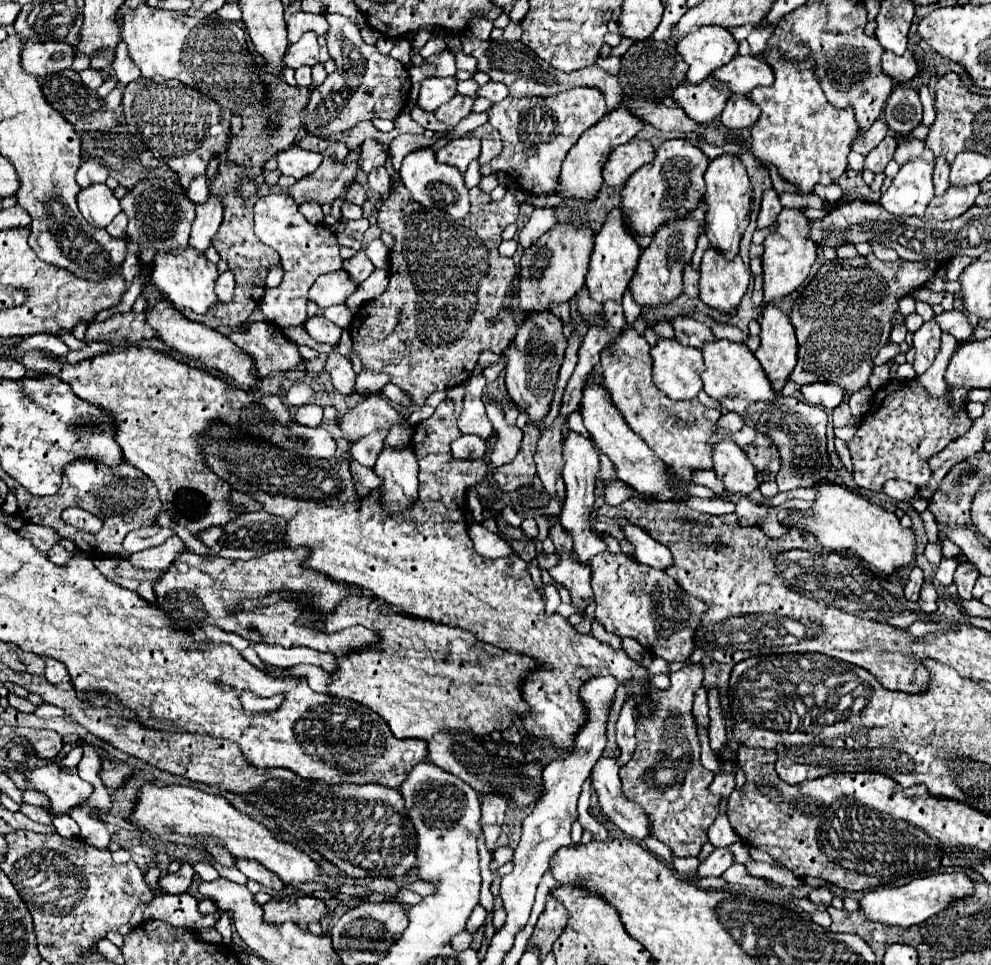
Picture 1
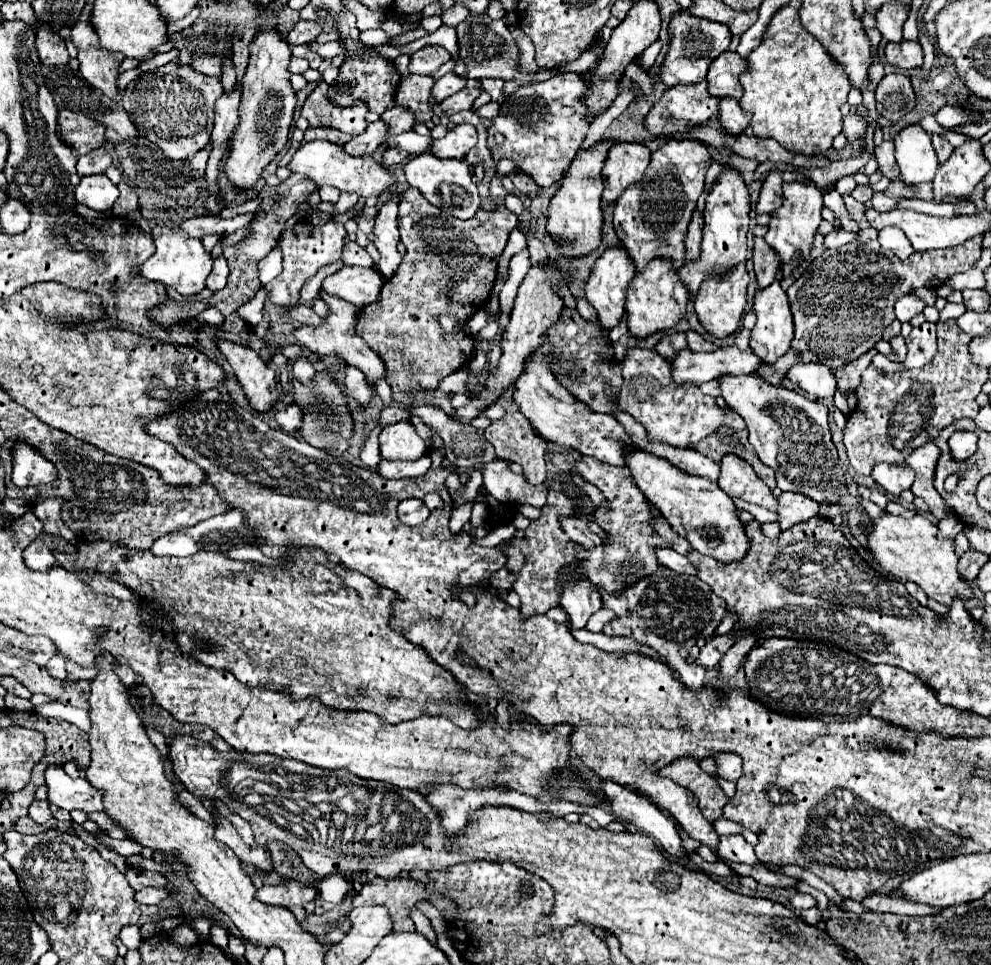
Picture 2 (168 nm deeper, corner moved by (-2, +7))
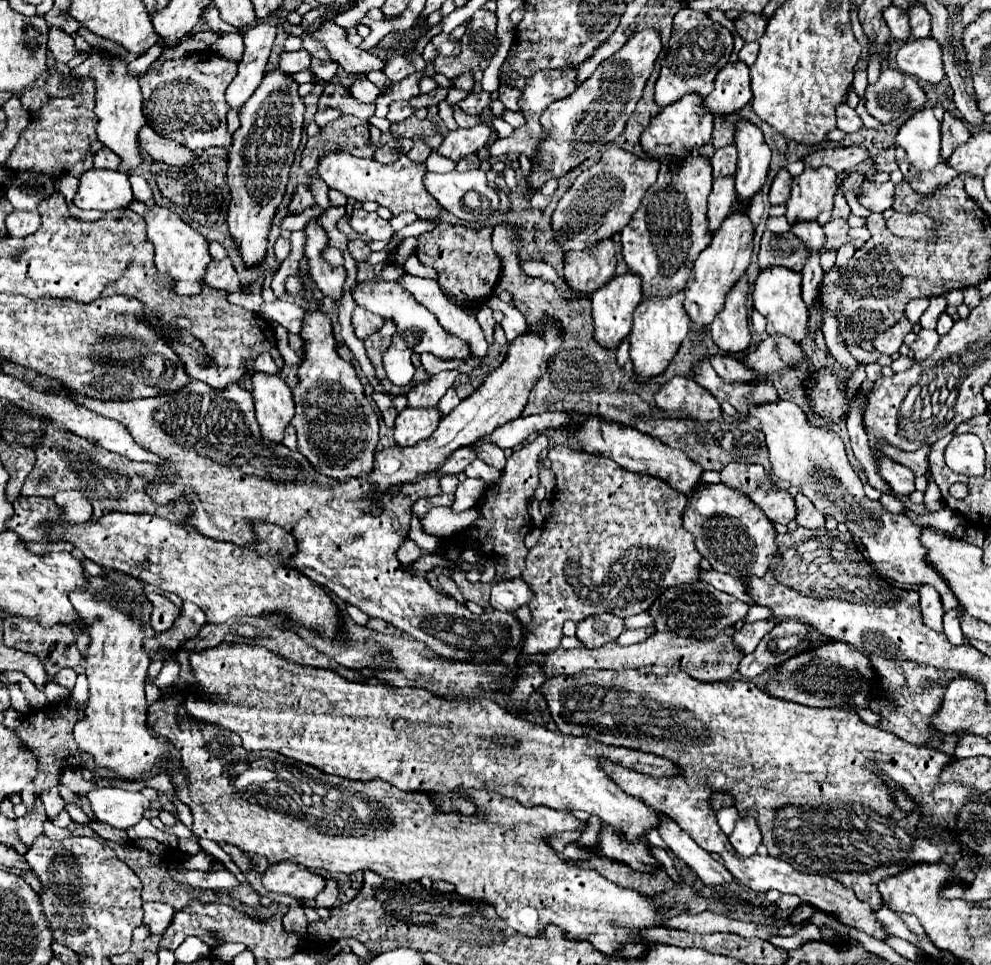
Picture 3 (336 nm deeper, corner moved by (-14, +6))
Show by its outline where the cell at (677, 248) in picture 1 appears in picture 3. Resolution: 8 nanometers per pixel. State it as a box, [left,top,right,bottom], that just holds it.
[629,292,689,380]

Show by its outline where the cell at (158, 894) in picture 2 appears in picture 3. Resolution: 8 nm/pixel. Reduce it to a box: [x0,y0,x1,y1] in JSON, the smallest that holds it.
[143,902,175,934]

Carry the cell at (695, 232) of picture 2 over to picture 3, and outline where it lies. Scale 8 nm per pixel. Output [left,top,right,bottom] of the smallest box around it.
[709,178,737,230]

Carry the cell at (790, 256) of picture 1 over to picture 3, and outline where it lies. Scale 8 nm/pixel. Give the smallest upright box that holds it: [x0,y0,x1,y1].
[785,166,835,224]

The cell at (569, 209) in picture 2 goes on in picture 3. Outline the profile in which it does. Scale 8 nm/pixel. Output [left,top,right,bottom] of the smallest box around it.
[565,238,615,296]

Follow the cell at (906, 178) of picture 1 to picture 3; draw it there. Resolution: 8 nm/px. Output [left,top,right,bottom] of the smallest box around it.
[897,108,941,170]

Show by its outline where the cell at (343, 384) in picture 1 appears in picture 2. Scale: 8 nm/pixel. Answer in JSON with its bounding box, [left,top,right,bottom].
[345,367,375,407]

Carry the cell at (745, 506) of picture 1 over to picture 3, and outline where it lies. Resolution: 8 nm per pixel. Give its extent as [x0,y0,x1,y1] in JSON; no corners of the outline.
[795,492,825,528]

